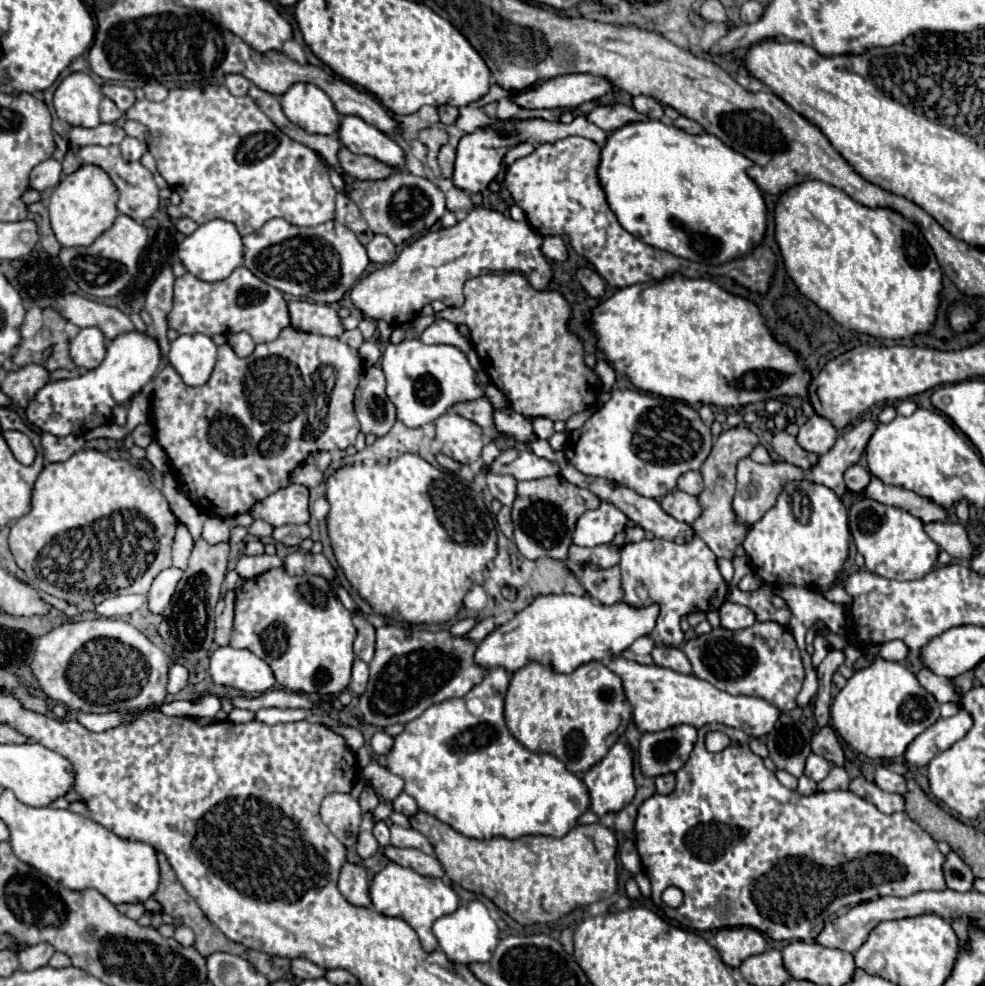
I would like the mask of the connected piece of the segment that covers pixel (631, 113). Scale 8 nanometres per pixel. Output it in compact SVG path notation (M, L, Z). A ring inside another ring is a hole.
M610 104L610 106L596 106L588 112L588 120L592 120L596 126L600 126L606 132L614 132L616 128L622 128L624 124L646 120L648 116L638 114L632 106L624 104Z

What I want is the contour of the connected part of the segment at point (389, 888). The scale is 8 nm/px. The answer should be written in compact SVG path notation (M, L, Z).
M390 862L374 876L372 886L370 886L370 898L372 898L372 906L376 912L380 912L384 916L398 916L398 918L406 920L418 934L420 944L426 952L432 952L438 946L438 940L432 934L432 924L438 918L452 914L460 904L458 894L442 878L420 876L412 868L404 868L396 862Z

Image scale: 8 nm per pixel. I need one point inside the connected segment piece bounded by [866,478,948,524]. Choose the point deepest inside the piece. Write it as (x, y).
(925, 509)

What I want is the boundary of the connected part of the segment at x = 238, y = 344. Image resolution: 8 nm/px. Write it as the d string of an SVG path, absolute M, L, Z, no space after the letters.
M246 332L230 334L230 336L228 336L228 344L230 344L230 348L232 348L240 358L250 356L252 350L254 350L254 346L256 346L254 340L250 338L250 334L246 334Z

